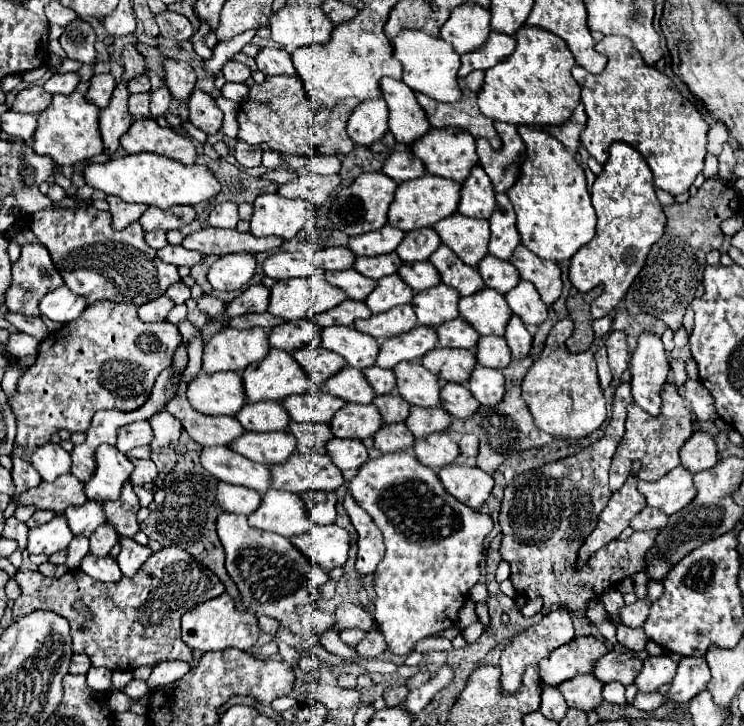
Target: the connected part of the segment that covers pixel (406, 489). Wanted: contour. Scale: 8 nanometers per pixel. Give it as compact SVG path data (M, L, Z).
M389 453L377 459L369 459L359 467L357 477L349 483L353 499L373 517L375 525L385 537L387 553L375 569L373 589L375 589L375 611L373 619L377 629L383 633L387 649L395 655L409 655L419 639L441 633L459 621L459 609L469 597L469 589L481 577L481 557L483 539L491 533L493 521L487 513L467 509L461 501L451 497L437 473L421 465L413 453Z

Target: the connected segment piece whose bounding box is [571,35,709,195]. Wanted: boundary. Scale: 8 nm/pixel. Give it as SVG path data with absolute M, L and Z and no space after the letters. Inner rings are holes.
M607 35L595 49L609 57L603 73L594 75L578 65L571 71L581 87L581 103L589 117L585 131L581 133L581 143L589 155L603 165L609 157L609 145L613 141L623 141L645 157L657 187L671 195L687 193L695 177L703 171L707 153L709 125L699 107L673 89L667 75L649 67L627 37Z

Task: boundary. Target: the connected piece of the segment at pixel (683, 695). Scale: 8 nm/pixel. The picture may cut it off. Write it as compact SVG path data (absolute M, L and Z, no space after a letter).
M683 657L679 661L679 667L671 681L671 689L669 689L667 697L677 703L689 703L697 693L707 689L709 679L711 679L711 675L709 675L705 659Z

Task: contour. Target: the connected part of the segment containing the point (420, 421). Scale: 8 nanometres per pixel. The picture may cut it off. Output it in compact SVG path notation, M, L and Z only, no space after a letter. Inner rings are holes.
M411 407L411 415L407 417L405 425L419 439L419 437L427 437L431 433L447 431L447 427L451 425L451 415L447 415L441 407L435 407L435 409Z

